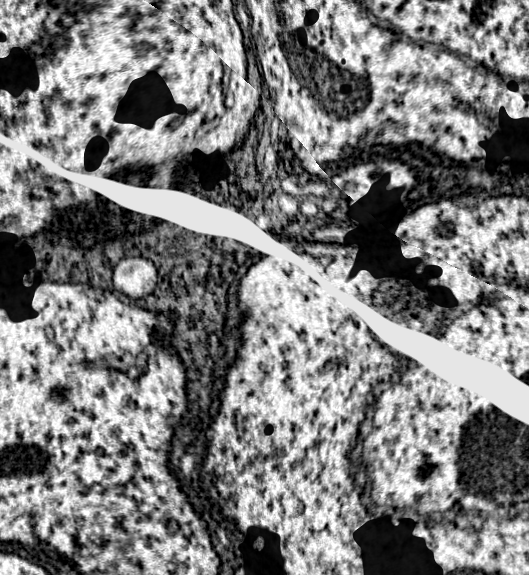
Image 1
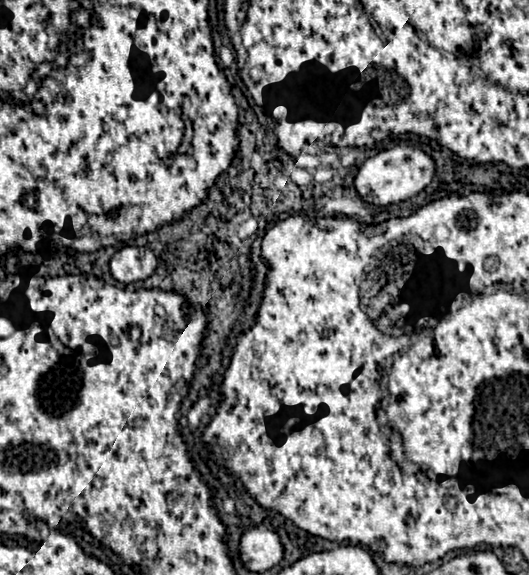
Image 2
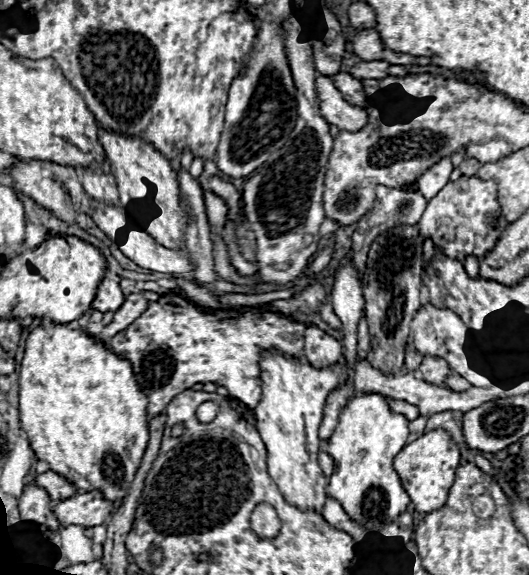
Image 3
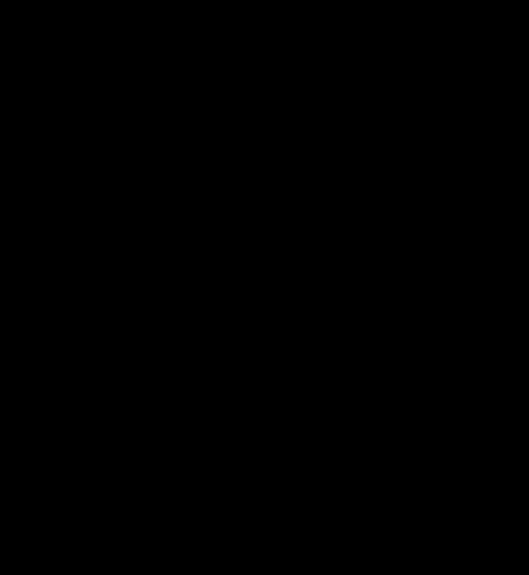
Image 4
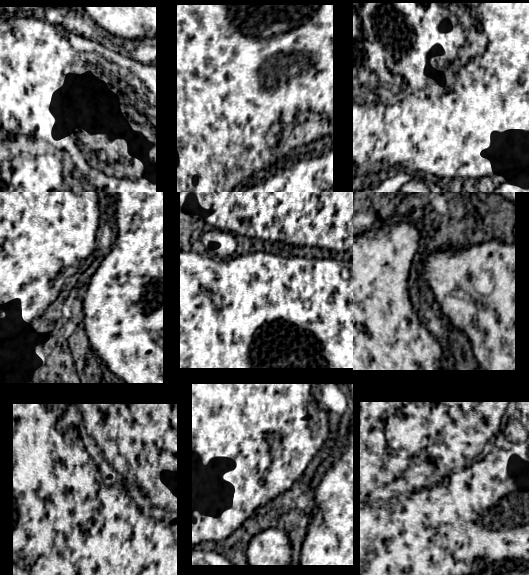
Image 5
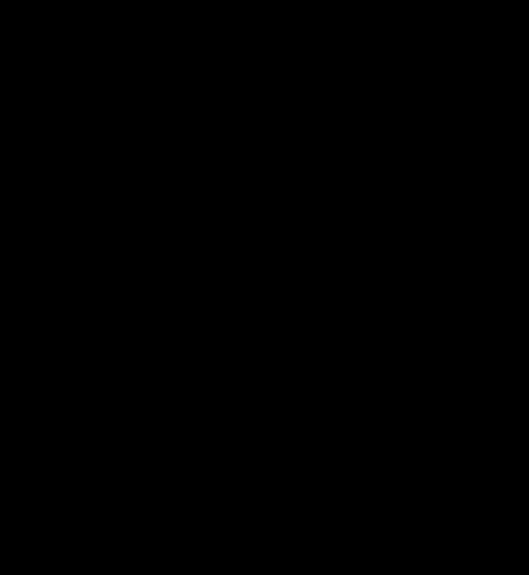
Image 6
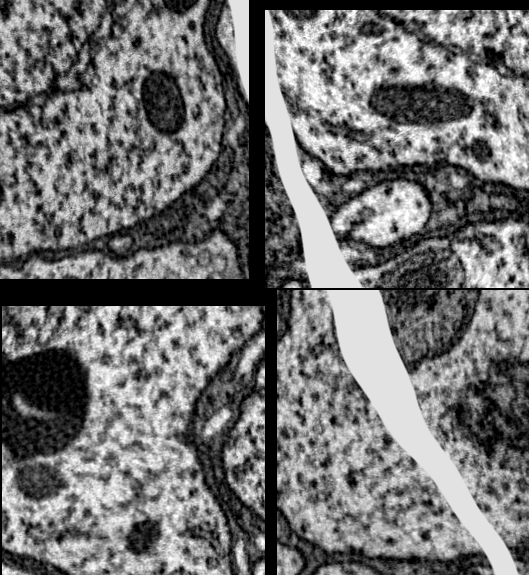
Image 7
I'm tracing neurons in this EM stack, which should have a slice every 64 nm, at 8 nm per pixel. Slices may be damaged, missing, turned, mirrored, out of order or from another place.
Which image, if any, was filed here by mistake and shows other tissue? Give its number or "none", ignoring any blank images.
3

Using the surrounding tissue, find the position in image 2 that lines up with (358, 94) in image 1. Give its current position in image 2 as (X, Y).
(391, 86)

